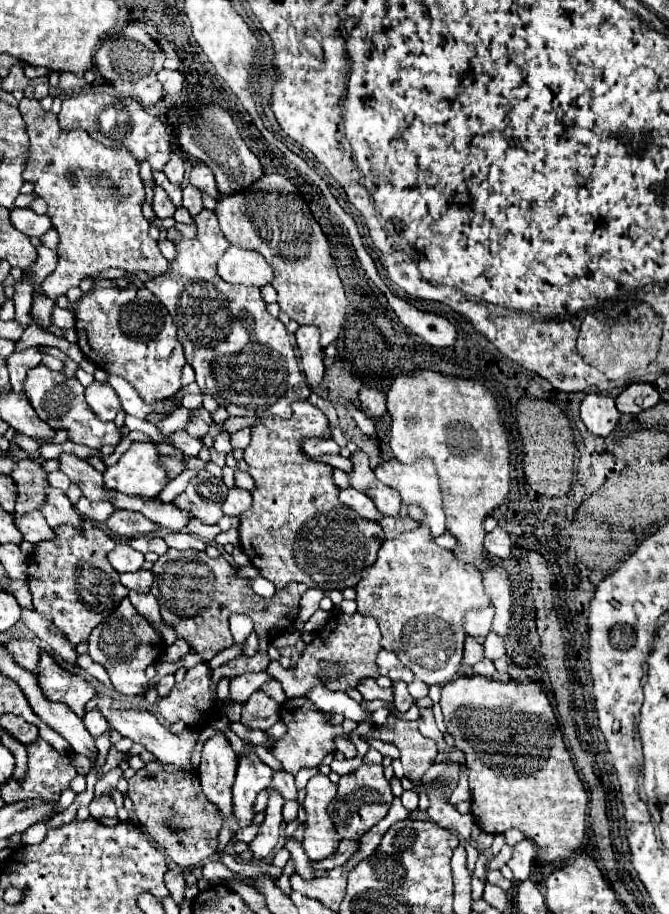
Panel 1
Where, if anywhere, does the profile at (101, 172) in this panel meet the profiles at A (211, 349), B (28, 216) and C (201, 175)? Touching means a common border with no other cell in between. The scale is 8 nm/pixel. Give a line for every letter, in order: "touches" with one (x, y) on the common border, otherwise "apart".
A: touches (163, 273)
B: touches (51, 219)
C: apart

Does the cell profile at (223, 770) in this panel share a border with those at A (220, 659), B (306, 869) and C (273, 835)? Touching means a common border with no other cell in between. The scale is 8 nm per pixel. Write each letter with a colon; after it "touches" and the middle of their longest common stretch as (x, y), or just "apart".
A: apart
B: apart
C: apart

